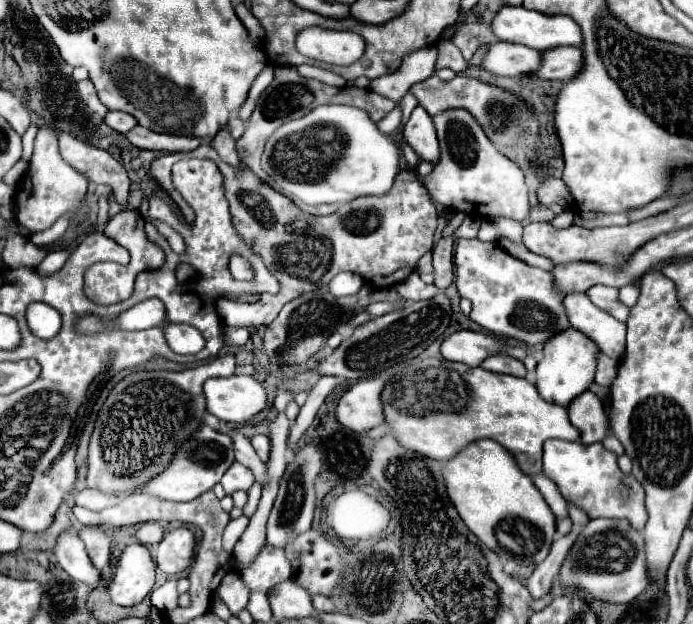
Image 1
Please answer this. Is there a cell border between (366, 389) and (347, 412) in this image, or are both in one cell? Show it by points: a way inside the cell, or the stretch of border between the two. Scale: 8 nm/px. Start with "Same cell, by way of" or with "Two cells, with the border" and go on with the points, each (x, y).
Same cell, by way of (350, 419)

